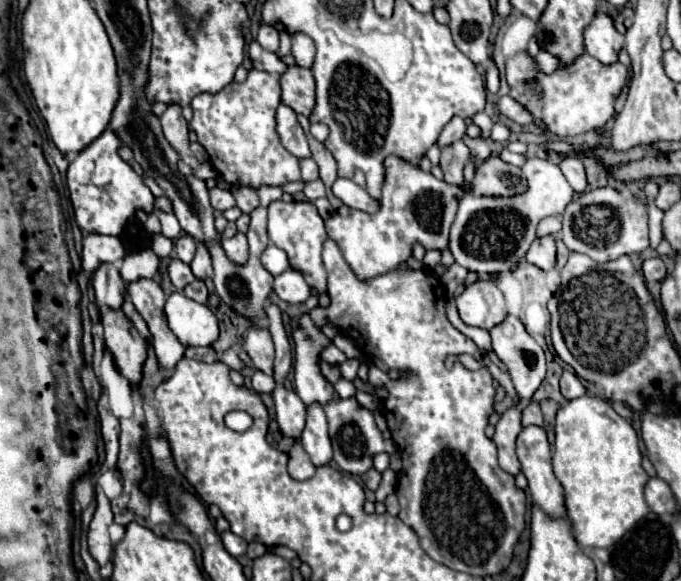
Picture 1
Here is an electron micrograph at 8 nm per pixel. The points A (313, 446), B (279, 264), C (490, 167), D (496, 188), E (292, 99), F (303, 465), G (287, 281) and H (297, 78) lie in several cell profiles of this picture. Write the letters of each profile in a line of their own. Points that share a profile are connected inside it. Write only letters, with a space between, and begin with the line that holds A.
A
B
C D
E H
F
G

